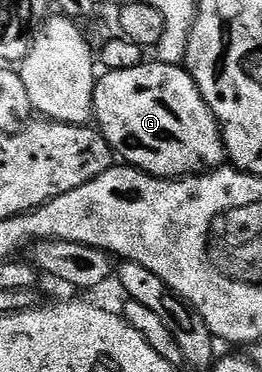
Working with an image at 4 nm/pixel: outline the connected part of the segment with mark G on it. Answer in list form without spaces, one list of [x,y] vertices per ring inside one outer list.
[[[157,60],[147,61],[136,68],[124,68],[124,72],[105,71],[94,83],[94,116],[93,121],[100,131],[102,138],[110,145],[111,150],[125,165],[135,166],[145,174],[152,174],[155,178],[185,178],[195,174],[205,174],[211,170],[219,169],[227,161],[226,145],[222,143],[222,130],[214,119],[214,114],[208,108],[204,96],[196,88],[192,76],[182,66],[169,66]]]

